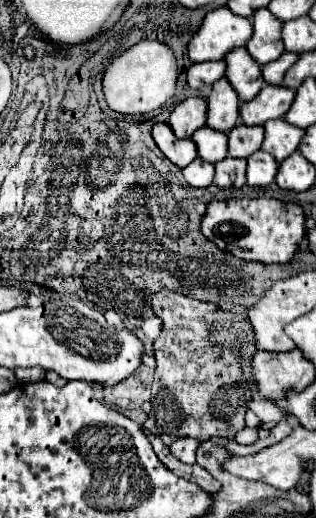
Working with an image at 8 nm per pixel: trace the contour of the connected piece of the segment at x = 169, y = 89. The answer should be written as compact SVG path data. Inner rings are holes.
M142 40L114 58L102 76L102 90L110 110L120 114L146 114L160 108L176 90L176 58L172 50L156 40Z

